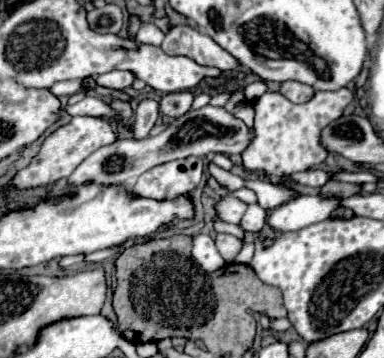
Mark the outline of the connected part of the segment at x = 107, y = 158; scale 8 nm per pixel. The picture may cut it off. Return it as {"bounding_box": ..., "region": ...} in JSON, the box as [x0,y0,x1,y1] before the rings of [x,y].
{"bounding_box":[69,106,253,186],"region":[[[203,106],[199,110],[189,110],[181,118],[175,118],[157,136],[147,136],[143,140],[135,140],[135,138],[115,140],[113,144],[95,150],[91,156],[87,156],[75,168],[75,172],[69,176],[69,184],[81,186],[81,184],[91,182],[91,180],[97,184],[135,182],[149,168],[155,168],[157,164],[165,164],[171,160],[179,160],[179,158],[187,158],[187,156],[207,156],[209,152],[241,154],[251,138],[253,138],[253,130],[249,130],[231,112],[227,112],[225,108]]]}

